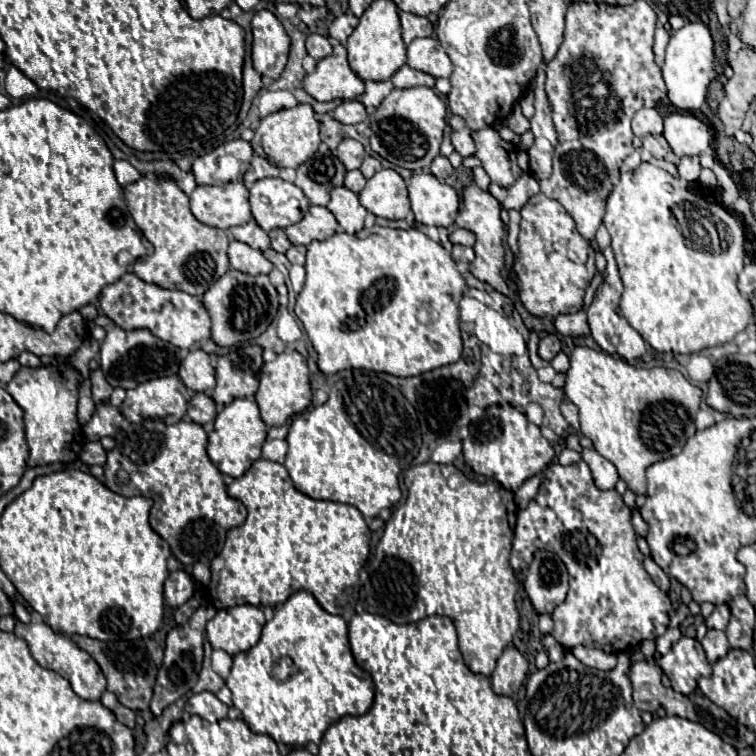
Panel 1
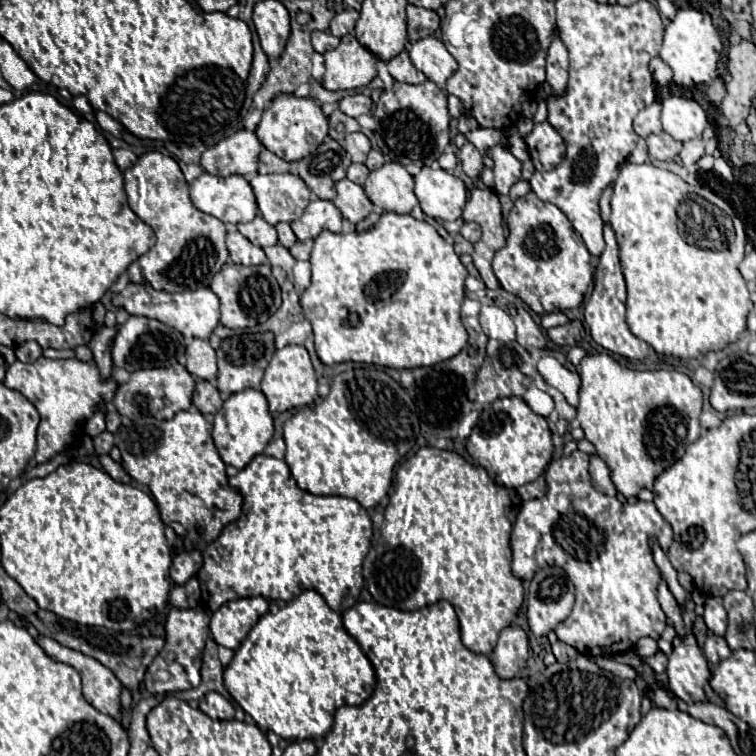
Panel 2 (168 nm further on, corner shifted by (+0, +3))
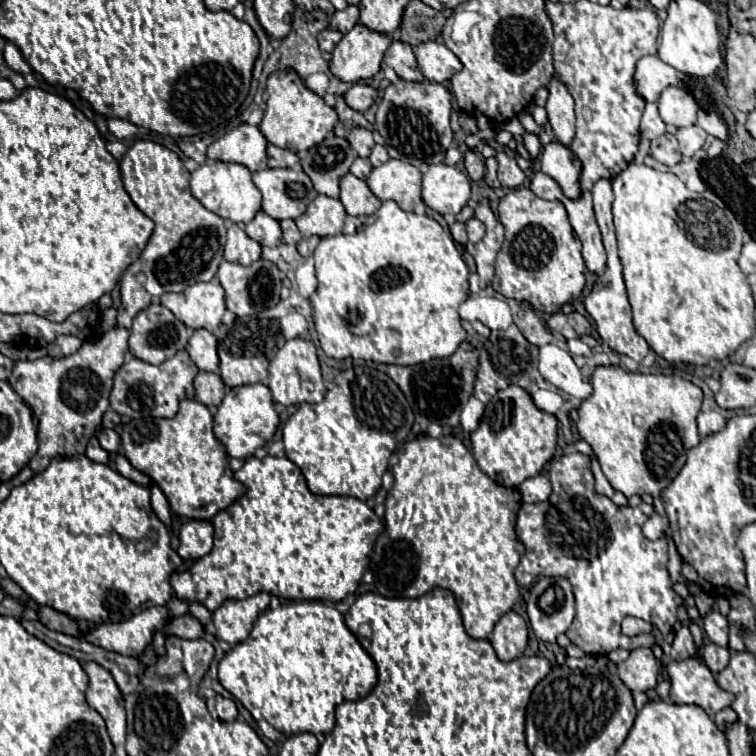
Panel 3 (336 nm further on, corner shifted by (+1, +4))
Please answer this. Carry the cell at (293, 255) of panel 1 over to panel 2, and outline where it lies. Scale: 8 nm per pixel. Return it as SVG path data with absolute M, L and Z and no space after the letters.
M309 239L309 241L305 241L305 243L295 243L289 251L293 253L293 257L295 259L309 259L309 253L311 253L311 247L313 247L313 241Z

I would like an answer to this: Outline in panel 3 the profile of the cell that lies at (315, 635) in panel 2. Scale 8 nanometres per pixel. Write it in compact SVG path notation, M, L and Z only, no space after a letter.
M302 600L262 612L254 622L248 640L232 646L232 650L220 660L218 680L236 700L242 702L254 720L266 720L282 734L292 736L298 732L328 734L336 724L336 706L348 700L366 698L378 680L378 672L370 654L346 628L344 616L332 604Z

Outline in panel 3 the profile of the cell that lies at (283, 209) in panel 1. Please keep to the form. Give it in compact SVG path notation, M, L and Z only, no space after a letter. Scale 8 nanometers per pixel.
M266 168L262 172L254 172L252 180L262 192L262 210L274 220L296 220L318 196L302 168Z

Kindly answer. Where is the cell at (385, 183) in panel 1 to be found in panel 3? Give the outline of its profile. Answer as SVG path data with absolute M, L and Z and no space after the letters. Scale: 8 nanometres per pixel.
M388 160L366 178L368 188L378 200L394 200L406 212L422 202L420 182L420 170L402 160Z

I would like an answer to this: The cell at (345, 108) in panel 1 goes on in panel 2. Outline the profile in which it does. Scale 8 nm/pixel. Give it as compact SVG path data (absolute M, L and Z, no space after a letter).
M355 93L355 95L347 95L339 101L339 109L349 115L349 117L359 117L371 111L371 97L365 93Z

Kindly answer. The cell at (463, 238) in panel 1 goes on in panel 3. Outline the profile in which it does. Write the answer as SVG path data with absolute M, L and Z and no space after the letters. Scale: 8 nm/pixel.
M470 218L468 222L466 222L466 232L468 232L468 240L470 242L478 242L478 240L482 240L482 236L484 236L484 224L480 222L480 220L476 220L476 218Z

